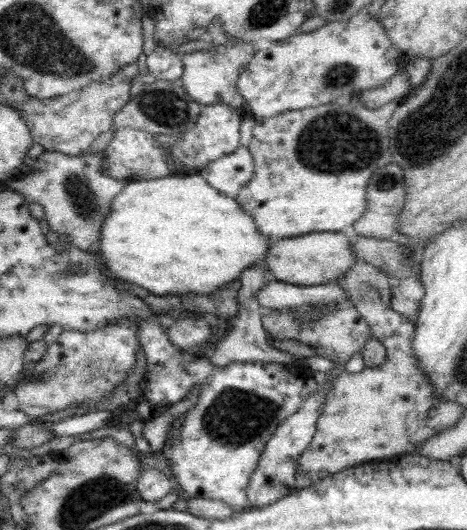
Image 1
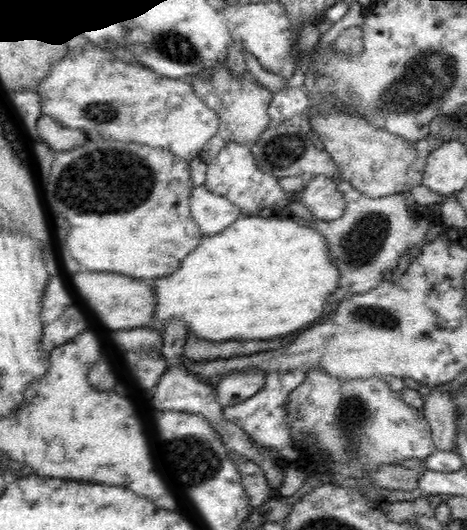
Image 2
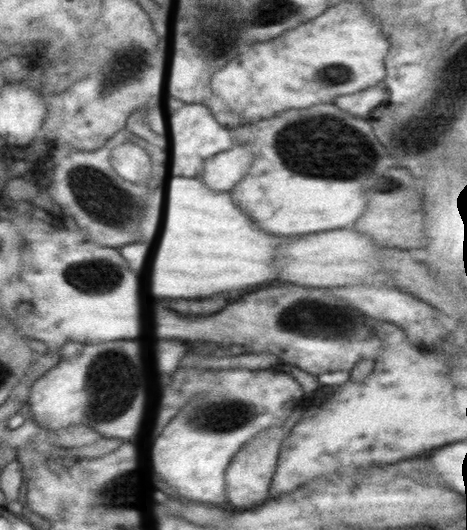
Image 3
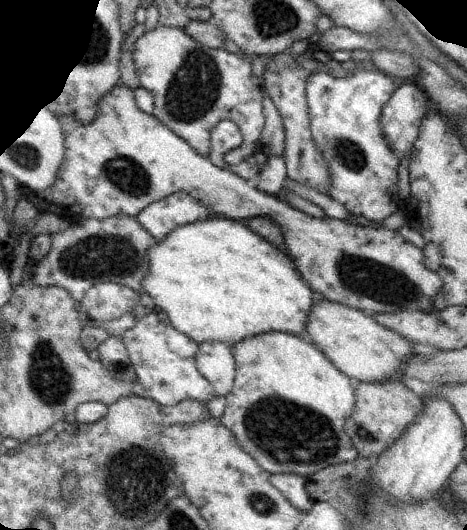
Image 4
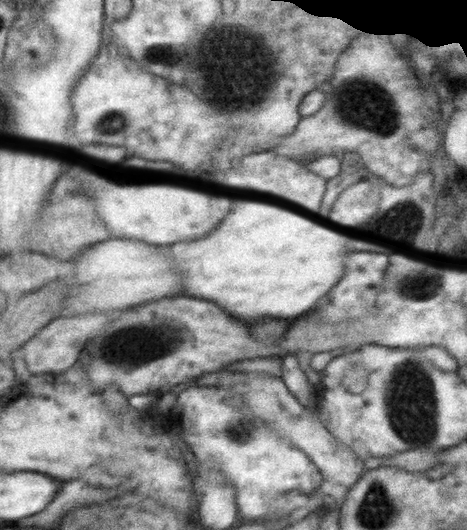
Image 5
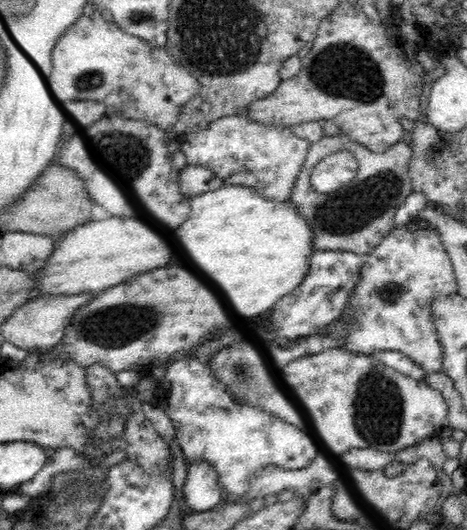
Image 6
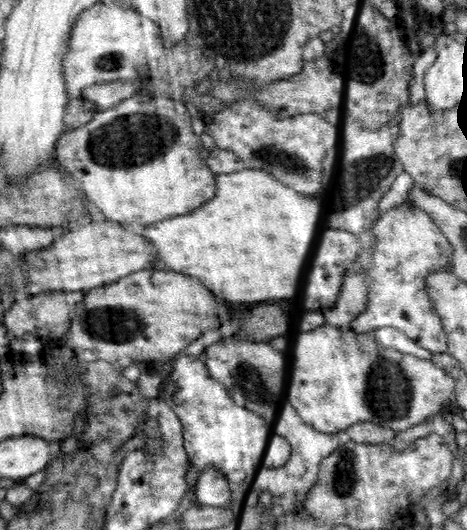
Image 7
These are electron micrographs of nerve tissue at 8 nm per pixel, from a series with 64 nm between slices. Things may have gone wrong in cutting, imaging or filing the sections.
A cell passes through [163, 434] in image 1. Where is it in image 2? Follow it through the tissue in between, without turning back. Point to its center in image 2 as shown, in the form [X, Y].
[177, 391]

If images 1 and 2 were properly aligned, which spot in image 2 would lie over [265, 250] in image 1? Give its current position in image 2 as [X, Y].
[165, 294]

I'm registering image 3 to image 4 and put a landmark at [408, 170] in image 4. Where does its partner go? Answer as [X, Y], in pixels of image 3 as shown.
[288, 435]

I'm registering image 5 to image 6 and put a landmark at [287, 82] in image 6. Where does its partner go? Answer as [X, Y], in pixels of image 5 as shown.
[306, 118]

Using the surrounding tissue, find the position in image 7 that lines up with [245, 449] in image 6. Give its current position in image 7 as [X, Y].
[250, 447]

